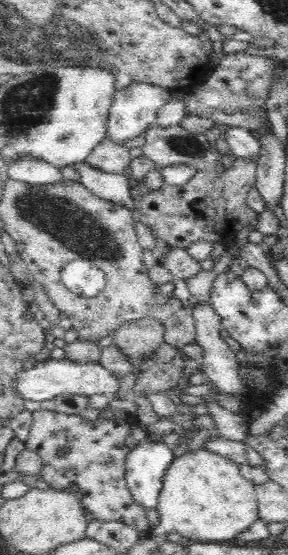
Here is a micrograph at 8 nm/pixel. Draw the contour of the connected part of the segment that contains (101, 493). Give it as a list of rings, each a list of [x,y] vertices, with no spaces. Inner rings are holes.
[[[40,409],[33,413],[25,446],[38,453],[42,461],[40,484],[72,495],[96,520],[122,521],[147,535],[151,524],[144,509],[132,500],[125,472],[127,457],[149,437],[148,425],[140,421],[136,409],[128,409],[128,413],[120,413],[120,417],[96,417],[96,421]]]

